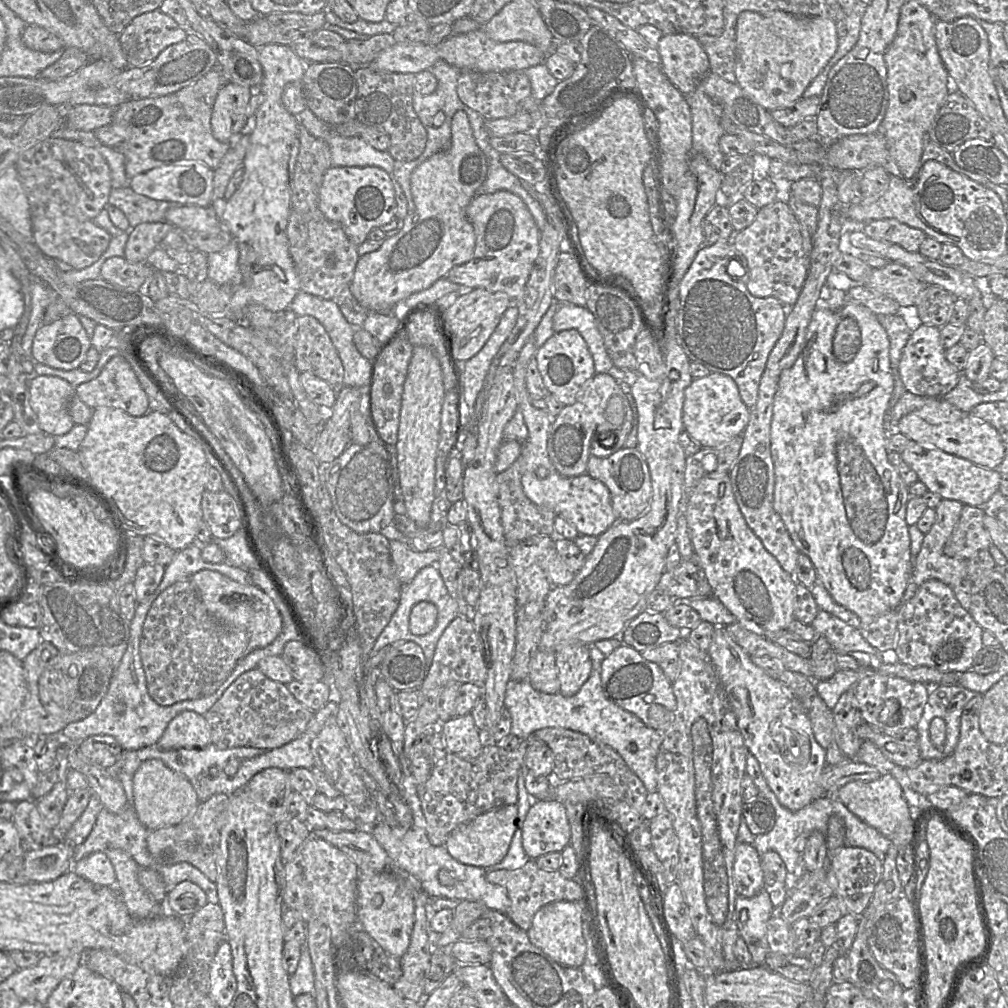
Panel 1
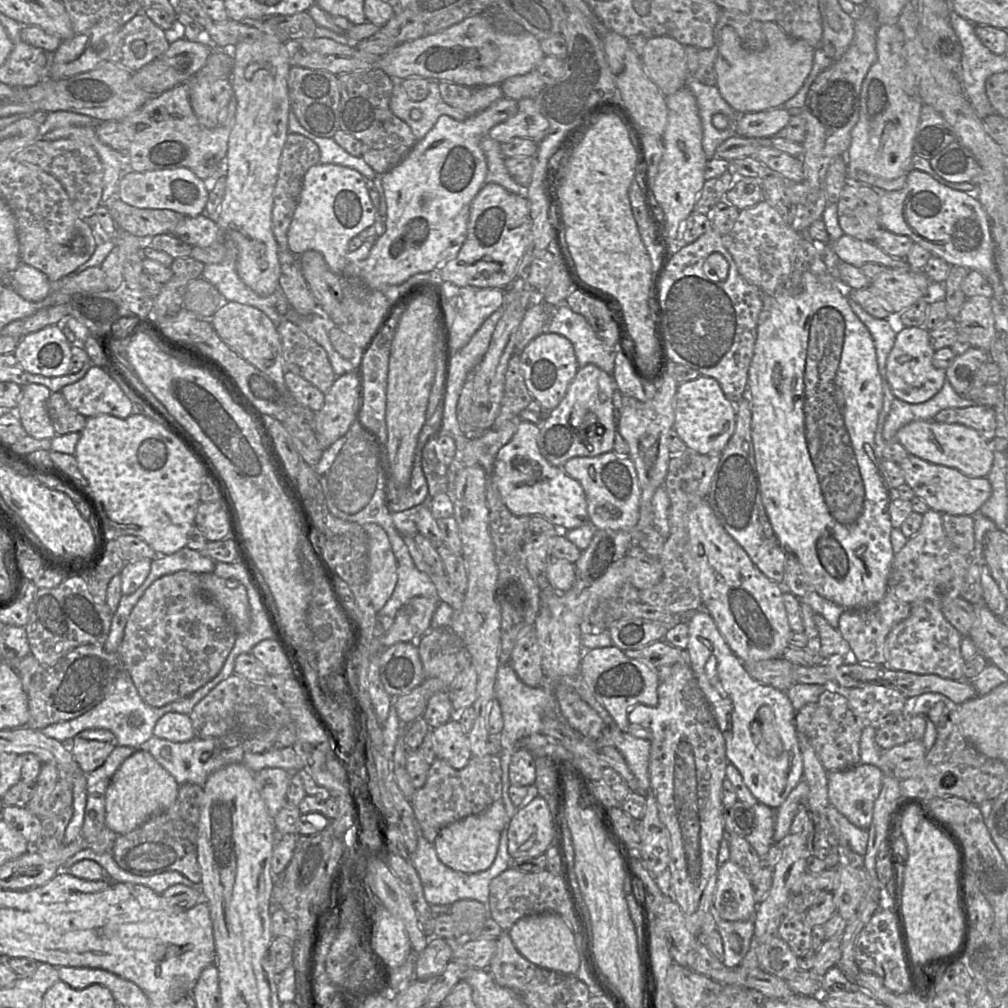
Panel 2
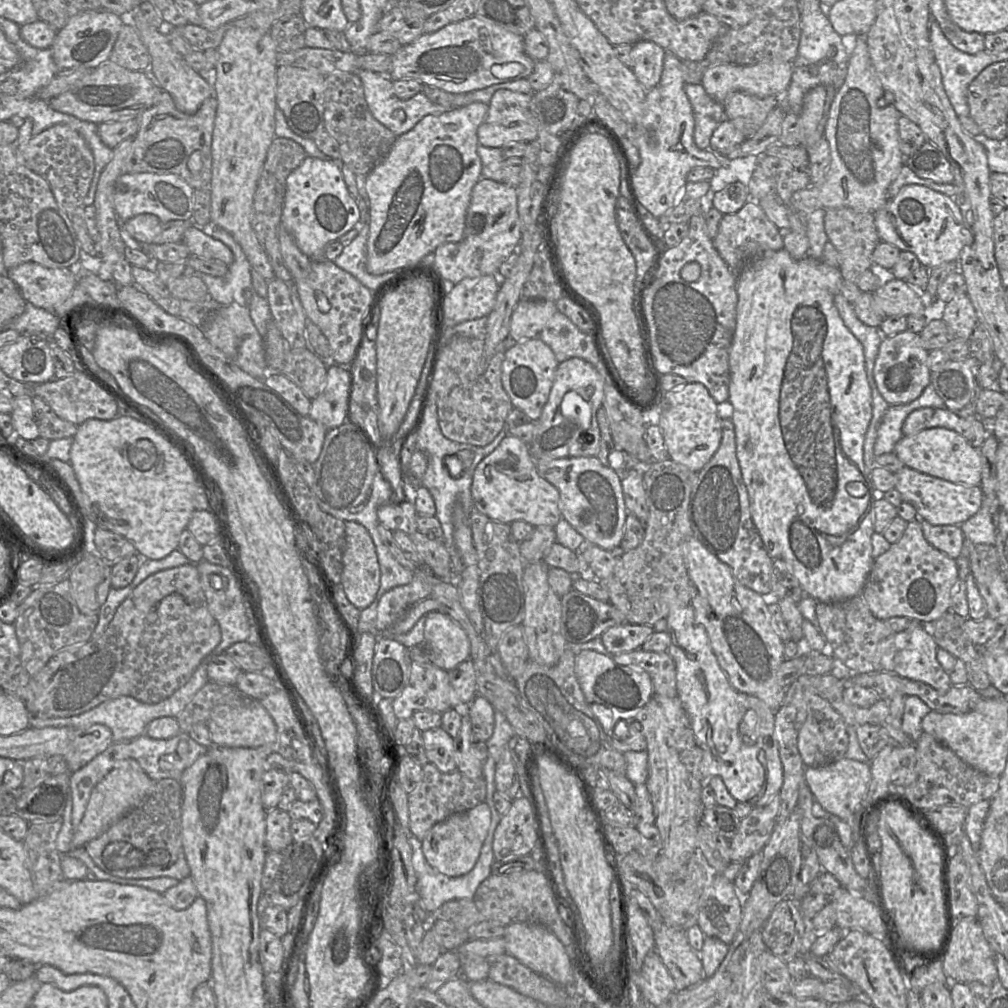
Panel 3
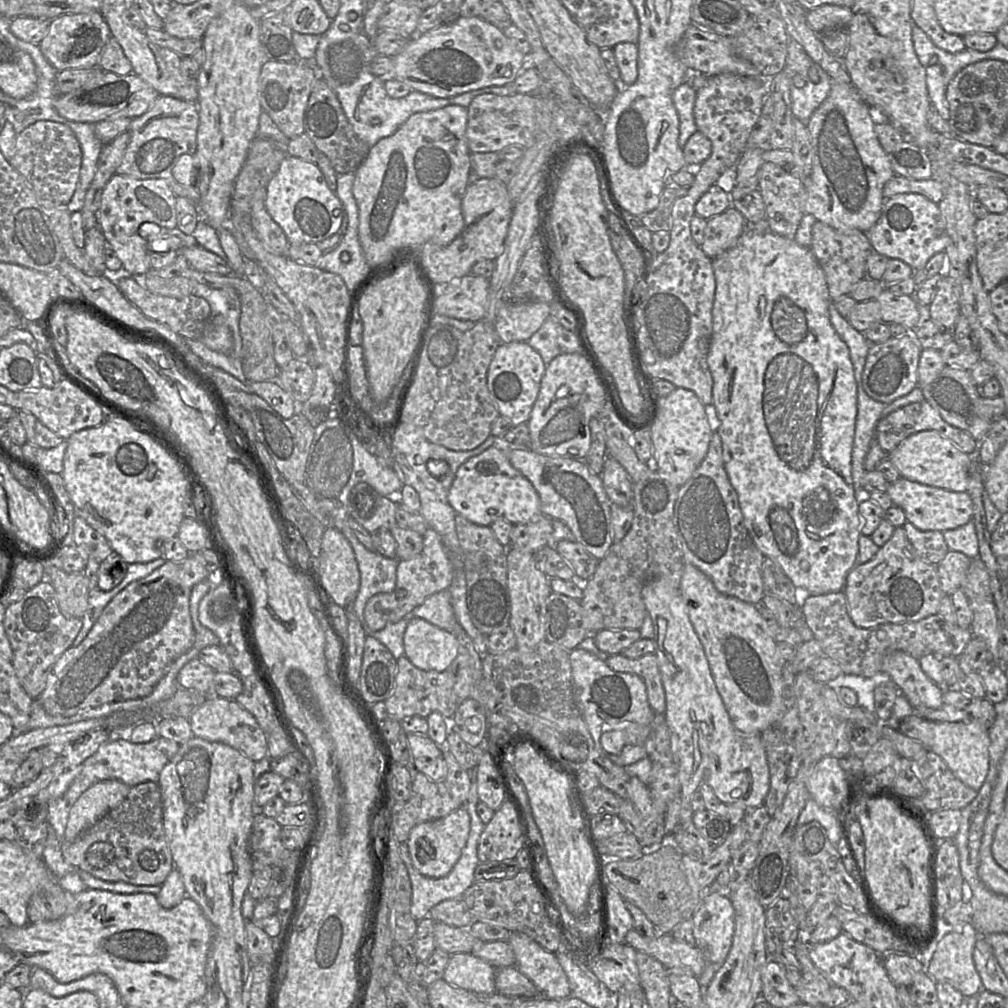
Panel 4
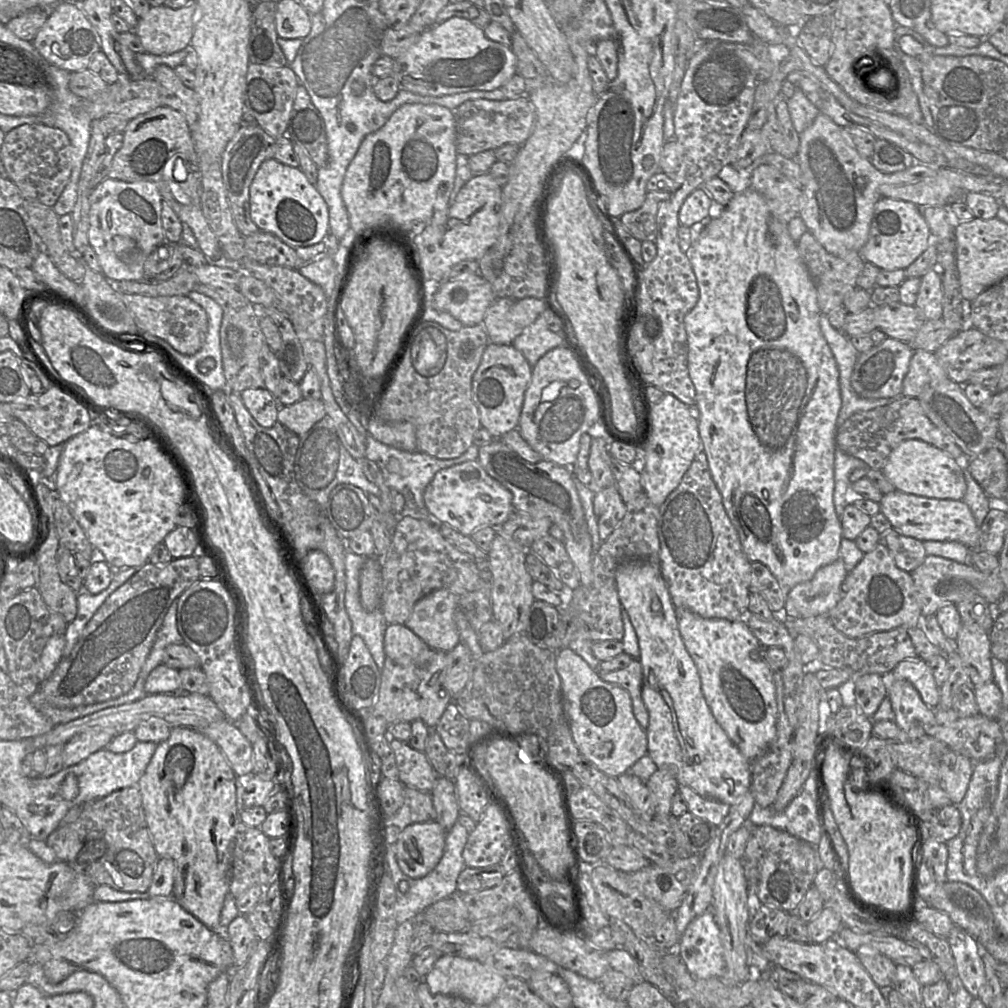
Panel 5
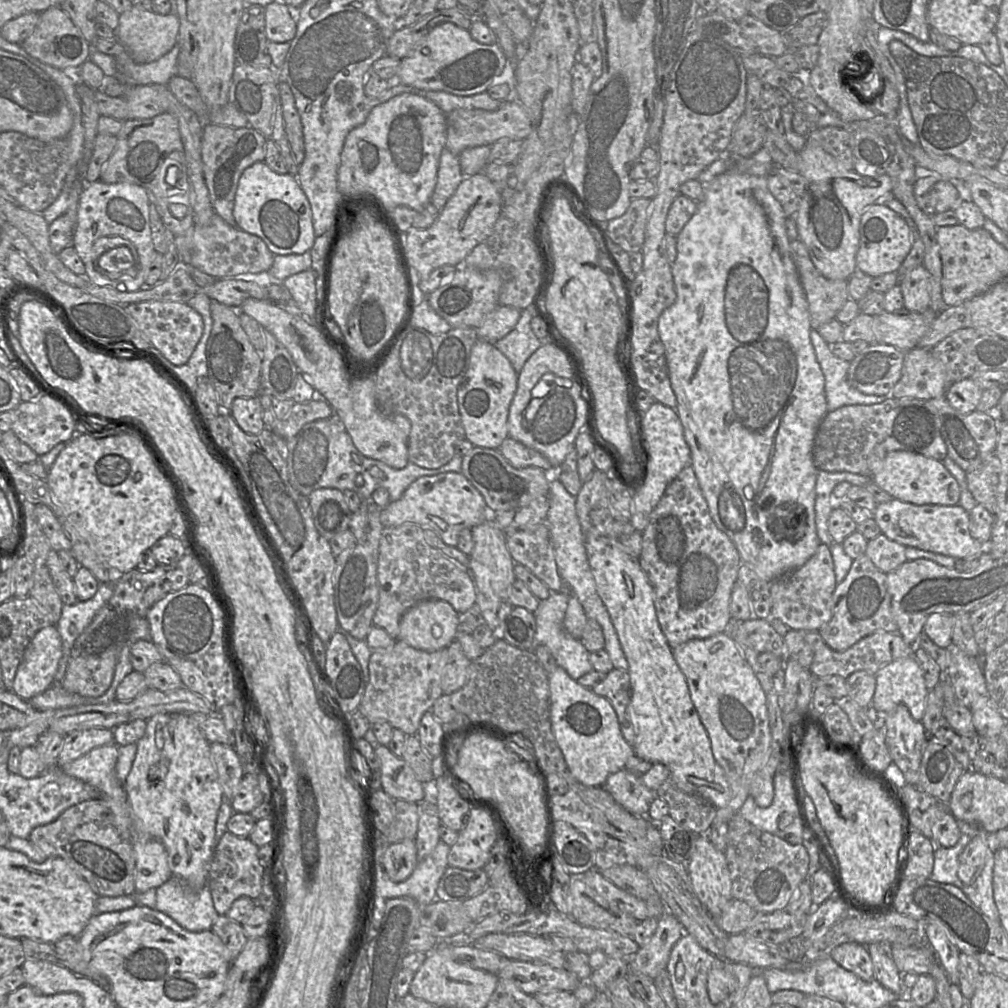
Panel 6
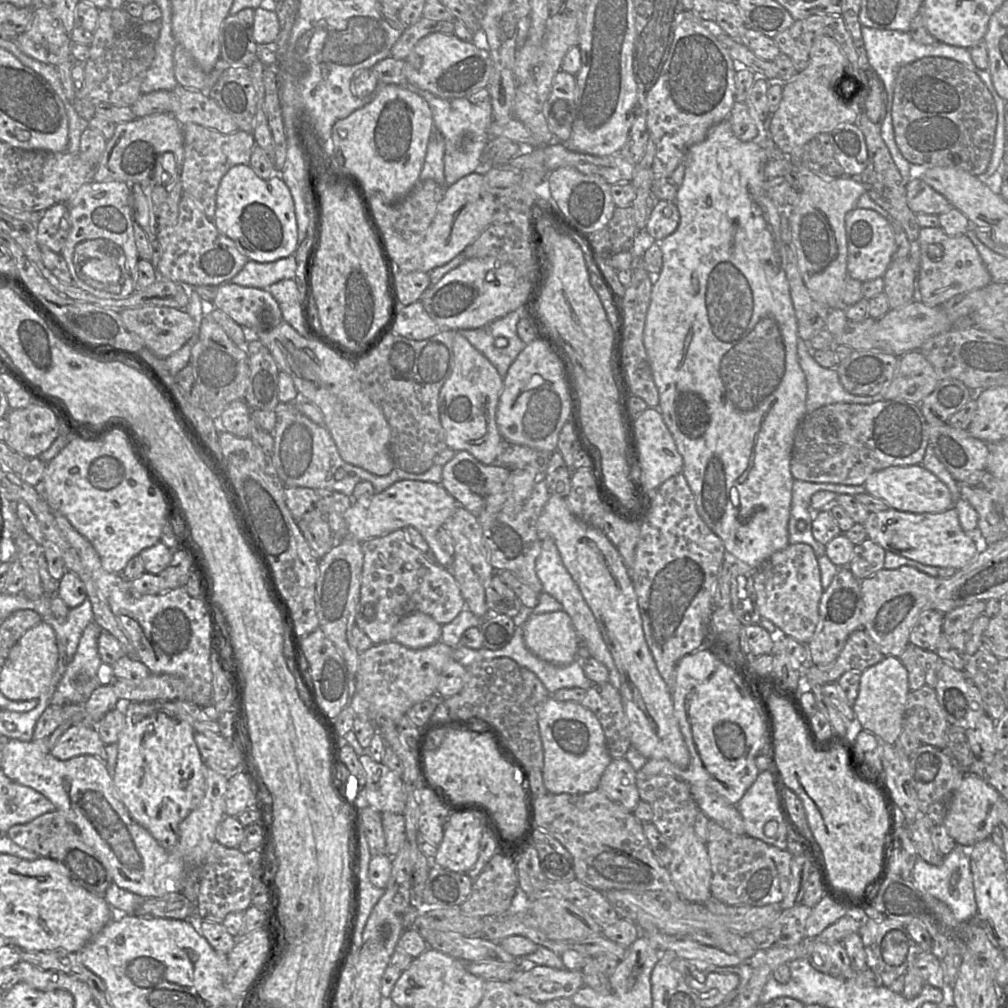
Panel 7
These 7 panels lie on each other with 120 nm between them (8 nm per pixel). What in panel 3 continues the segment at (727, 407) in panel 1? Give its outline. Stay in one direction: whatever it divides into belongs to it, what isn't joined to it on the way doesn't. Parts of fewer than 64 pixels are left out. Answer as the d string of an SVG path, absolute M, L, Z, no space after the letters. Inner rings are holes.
M696 382L686 383L666 393L658 426L669 458L691 471L699 472L714 455L721 441L722 419L717 413L717 403L707 388Z

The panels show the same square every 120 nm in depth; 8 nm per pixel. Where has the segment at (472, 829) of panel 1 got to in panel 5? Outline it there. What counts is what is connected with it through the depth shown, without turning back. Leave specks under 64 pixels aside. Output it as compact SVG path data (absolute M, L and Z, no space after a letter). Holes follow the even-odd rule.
M438 821L407 826L394 844L401 871L413 879L429 874L443 856L447 832Z

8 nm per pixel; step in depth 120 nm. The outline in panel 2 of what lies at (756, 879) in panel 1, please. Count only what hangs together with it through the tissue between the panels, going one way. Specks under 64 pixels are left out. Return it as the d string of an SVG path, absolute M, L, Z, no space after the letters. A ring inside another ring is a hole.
M729 859L722 863L711 908L714 918L745 921L753 918L756 907L751 877Z

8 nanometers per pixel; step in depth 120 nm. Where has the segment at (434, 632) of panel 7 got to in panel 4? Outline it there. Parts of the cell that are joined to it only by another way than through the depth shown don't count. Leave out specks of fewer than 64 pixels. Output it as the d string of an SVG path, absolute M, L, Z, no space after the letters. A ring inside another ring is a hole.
M448 590L429 596L411 612L411 615L414 618L422 618L455 635L454 629L457 621L454 616L451 595Z

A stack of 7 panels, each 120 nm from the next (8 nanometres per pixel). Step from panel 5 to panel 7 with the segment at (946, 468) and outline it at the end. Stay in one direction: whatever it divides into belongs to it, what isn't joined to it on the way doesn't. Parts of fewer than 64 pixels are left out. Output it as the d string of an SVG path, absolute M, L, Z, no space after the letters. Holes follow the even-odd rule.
M921 464L890 466L873 473L865 481L865 492L883 500L888 507L909 513L937 513L953 506L949 488Z

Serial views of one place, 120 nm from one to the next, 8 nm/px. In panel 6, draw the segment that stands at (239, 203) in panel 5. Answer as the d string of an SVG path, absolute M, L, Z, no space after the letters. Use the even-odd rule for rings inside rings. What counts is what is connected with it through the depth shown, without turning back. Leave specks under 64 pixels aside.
M206 124L203 128L201 157L204 181L215 214L229 226L236 227L233 209L240 177L248 167L264 161L266 141L267 138L262 133L250 126L233 128Z

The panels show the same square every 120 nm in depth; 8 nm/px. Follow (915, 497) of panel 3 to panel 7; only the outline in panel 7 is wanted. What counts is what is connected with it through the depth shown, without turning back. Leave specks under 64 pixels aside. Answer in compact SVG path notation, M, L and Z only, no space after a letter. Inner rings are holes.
M953 506L937 513L909 513L888 507L884 511L869 513L863 525L867 539L886 552L924 565L961 570L979 553L974 536L962 529L957 510Z

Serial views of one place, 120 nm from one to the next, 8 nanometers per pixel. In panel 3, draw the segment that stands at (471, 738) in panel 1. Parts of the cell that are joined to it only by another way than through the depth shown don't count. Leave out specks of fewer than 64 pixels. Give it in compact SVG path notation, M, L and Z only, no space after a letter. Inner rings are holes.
M441 727L421 733L428 762L434 764L442 773L455 771L457 768L457 739L451 737Z

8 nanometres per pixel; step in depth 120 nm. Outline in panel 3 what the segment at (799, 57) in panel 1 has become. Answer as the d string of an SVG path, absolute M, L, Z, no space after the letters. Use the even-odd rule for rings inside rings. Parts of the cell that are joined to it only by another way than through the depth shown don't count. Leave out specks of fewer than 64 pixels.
M767 61L752 65L718 64L704 72L701 85L711 98L721 104L732 92L744 92L758 97L780 96L787 90L793 71L793 63L784 61Z

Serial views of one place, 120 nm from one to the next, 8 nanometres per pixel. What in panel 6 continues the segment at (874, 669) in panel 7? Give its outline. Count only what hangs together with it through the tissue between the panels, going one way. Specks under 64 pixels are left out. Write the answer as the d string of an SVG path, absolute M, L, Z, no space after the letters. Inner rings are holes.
M912 657L896 659L874 676L875 692L868 708L873 714L882 717L903 704L915 720L922 719L929 690L921 668Z

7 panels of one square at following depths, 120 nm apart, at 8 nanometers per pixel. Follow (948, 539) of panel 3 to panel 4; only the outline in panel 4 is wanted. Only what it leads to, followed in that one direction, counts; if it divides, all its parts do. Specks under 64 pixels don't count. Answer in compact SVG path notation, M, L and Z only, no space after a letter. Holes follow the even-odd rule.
M907 521L902 527L917 555L924 562L938 564L949 552L949 548L943 537L943 532L922 531Z

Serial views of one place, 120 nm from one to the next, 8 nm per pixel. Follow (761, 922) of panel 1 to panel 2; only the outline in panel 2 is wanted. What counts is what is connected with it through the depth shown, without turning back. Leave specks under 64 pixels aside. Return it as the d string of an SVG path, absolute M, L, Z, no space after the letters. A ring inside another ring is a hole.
M753 918L745 921L717 919L717 930L724 944L721 961L725 966L734 967L740 965L750 948L754 927Z

